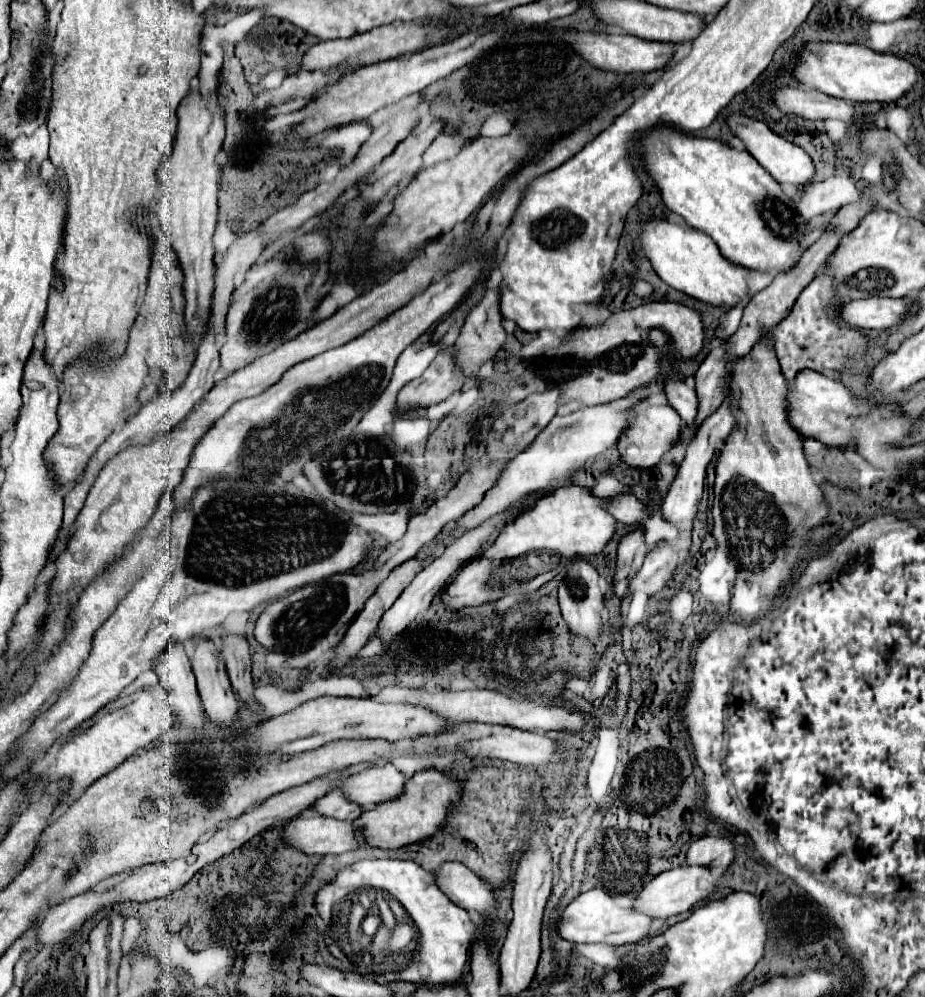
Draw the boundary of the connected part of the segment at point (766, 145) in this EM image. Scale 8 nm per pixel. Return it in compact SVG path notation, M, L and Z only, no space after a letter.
M729 114L727 116L727 126L731 128L731 132L745 144L747 152L781 184L791 184L791 186L803 186L807 182L811 182L813 174L815 174L815 166L811 162L811 158L795 144L787 142L785 138L777 136L765 122L749 118L745 114Z

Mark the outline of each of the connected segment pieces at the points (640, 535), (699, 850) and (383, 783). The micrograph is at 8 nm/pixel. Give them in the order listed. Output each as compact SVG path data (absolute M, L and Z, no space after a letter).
M637 526L633 532L621 536L619 546L617 546L617 570L615 570L615 576L613 576L613 590L619 582L629 578L635 554L643 546L645 546L645 528L643 526Z
M703 836L687 850L685 864L727 868L733 862L733 842L719 836Z
M367 766L357 774L349 774L339 782L345 798L359 804L361 808L371 808L377 802L387 802L401 794L407 778L393 766Z

